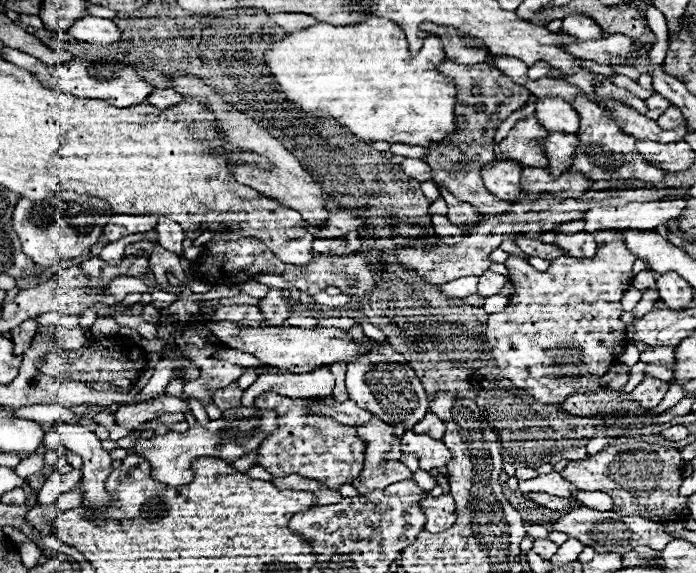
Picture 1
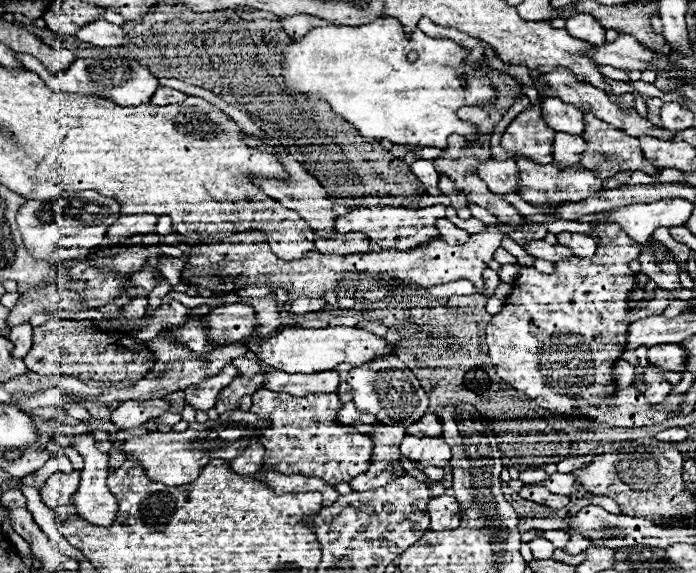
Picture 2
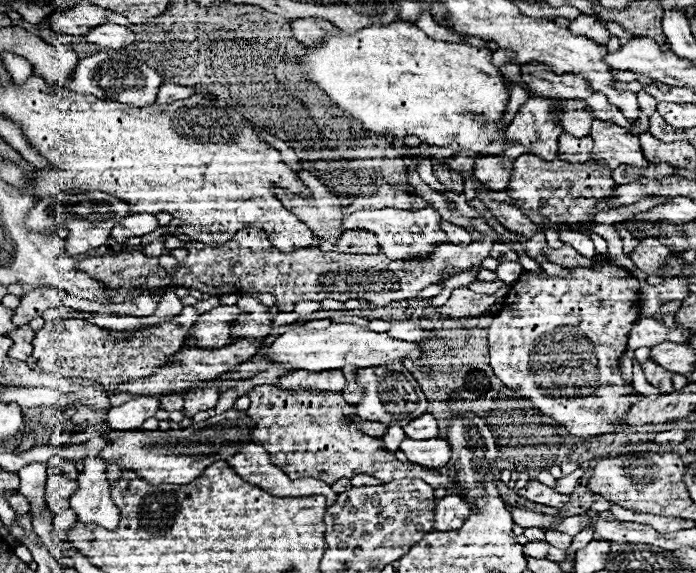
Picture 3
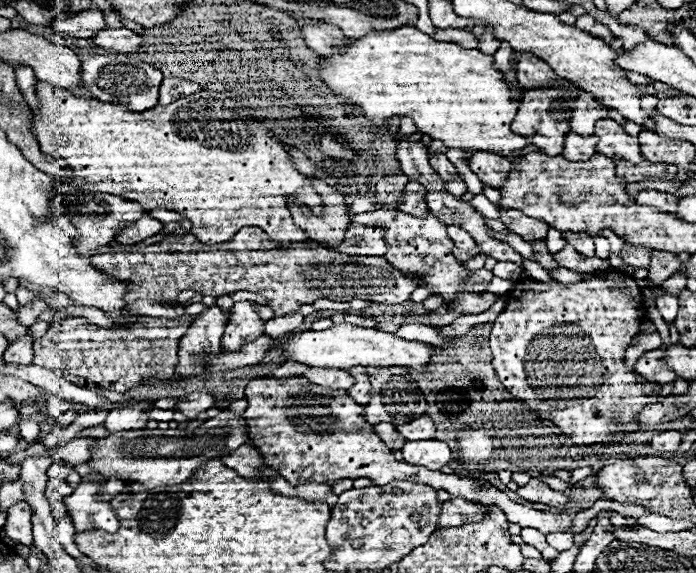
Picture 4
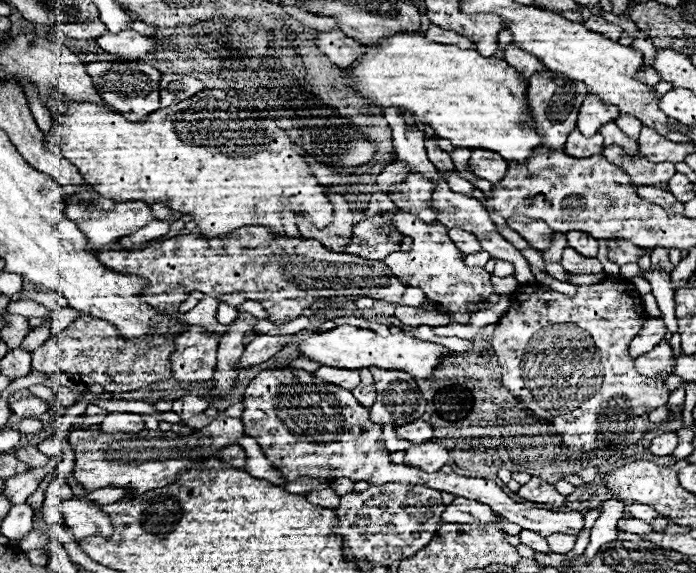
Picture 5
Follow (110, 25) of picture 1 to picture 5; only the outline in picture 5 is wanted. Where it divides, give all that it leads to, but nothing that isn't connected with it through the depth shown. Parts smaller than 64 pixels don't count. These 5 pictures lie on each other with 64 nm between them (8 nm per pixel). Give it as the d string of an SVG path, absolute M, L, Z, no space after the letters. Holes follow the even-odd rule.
M122 30L118 34L106 32L96 42L104 52L116 54L116 56L126 58L126 60L142 60L150 52L156 50L156 46L154 46L156 42L150 36L142 36L134 30Z

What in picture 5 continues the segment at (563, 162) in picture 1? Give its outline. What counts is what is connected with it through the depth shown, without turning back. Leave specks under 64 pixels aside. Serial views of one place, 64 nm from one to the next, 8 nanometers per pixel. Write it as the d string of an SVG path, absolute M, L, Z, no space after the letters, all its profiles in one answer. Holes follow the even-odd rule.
M574 130L568 136L568 142L564 144L564 152L568 152L570 156L596 156L602 152L602 148L604 148L604 136L594 134L586 138L578 130Z

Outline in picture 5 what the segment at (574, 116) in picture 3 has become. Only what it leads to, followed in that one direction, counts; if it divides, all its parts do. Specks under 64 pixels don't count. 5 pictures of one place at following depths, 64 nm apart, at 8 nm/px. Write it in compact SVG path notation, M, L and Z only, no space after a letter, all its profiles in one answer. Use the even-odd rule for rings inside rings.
M590 94L578 112L578 130L584 136L596 134L604 124L614 122L620 116L620 110L612 104L604 104L602 100L596 100L594 94Z

